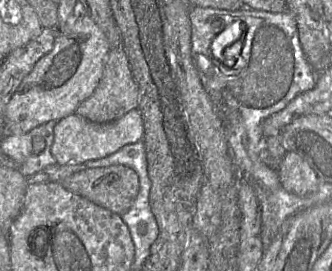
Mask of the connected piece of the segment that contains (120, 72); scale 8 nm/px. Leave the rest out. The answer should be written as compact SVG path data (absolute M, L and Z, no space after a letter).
M123 46L112 48L107 56L98 86L90 97L78 105L74 113L92 122L108 123L138 107L139 87L133 76L126 51Z

